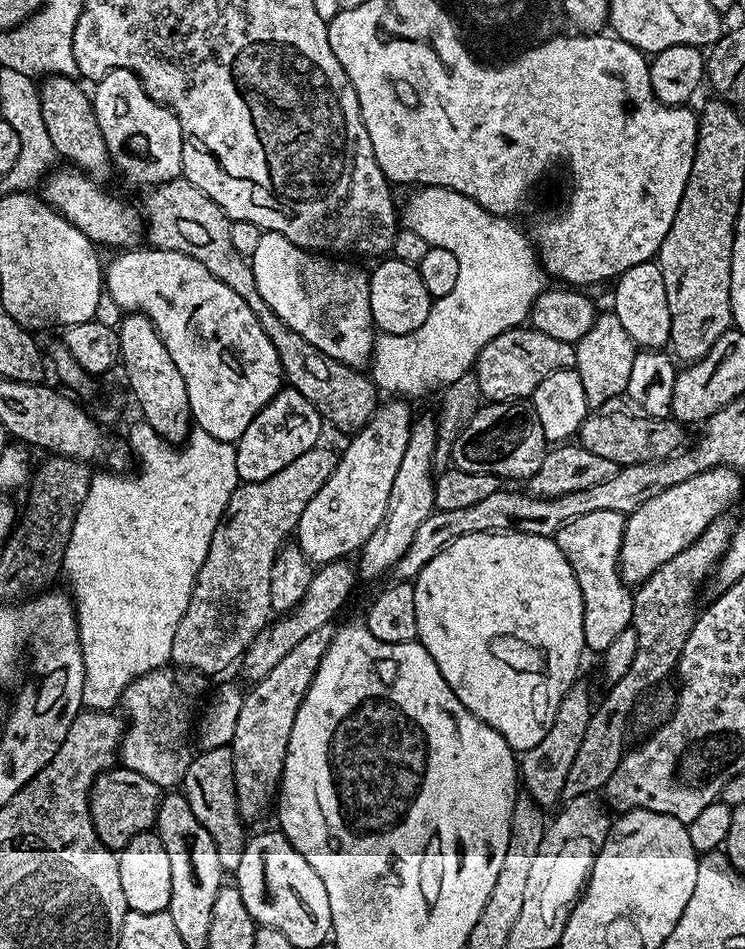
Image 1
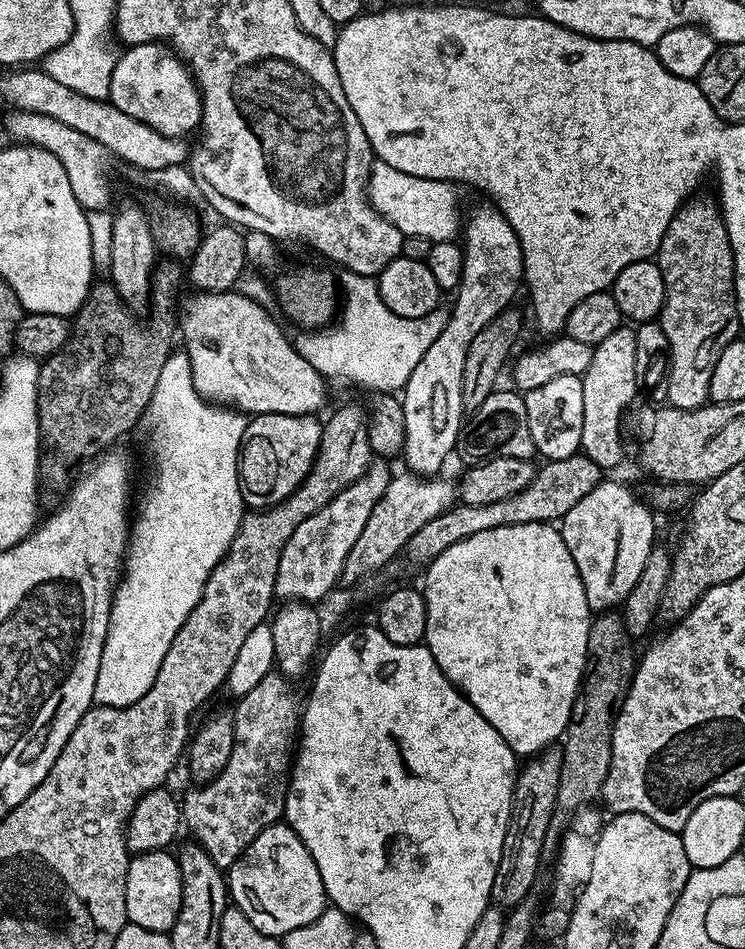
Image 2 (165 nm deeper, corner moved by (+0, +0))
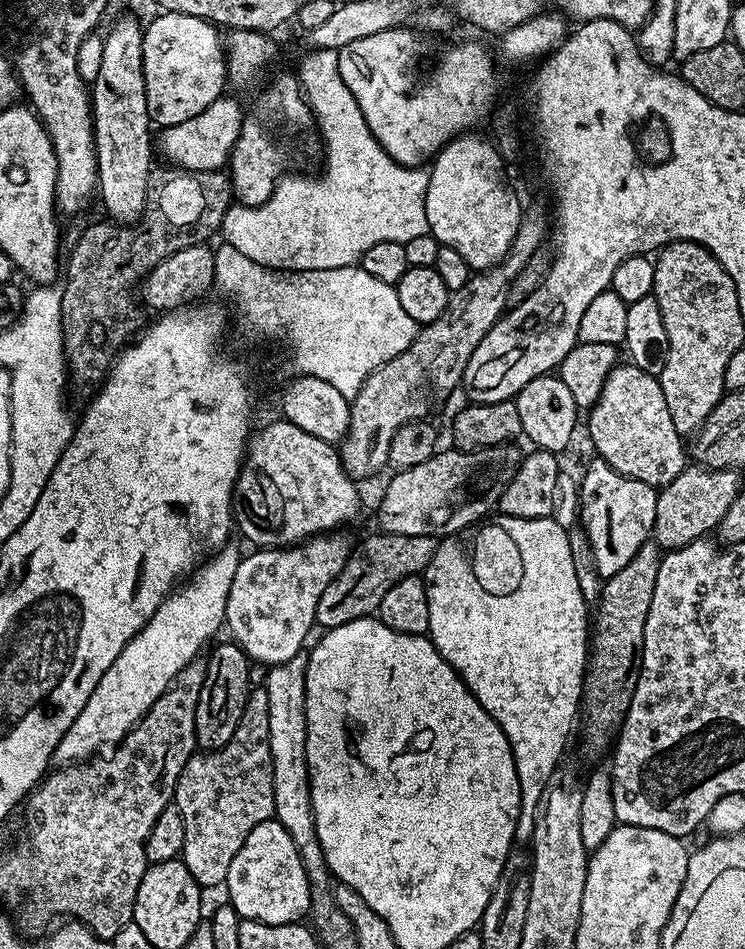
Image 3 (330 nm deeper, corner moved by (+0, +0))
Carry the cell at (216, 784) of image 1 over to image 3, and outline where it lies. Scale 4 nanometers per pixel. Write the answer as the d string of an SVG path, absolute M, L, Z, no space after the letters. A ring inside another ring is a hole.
M234 642L220 644L207 657L208 669L206 682L202 686L202 694L198 698L196 711L196 742L201 749L215 750L226 746L230 738L234 738L234 730L238 730L238 722L242 722L242 710L246 710L246 702L250 691L248 655Z

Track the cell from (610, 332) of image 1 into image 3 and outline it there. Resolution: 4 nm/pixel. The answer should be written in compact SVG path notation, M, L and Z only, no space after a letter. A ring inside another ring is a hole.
M631 362L617 363L616 368L606 378L606 386L602 386L602 394L598 394L598 402L587 413L588 436L592 439L592 448L599 459L604 460L618 474L634 478L638 482L646 482L657 490L674 482L678 474L686 466L686 444L674 430L674 422L670 422L670 409L666 407L666 394L662 394L662 386L657 377L646 370L638 370Z

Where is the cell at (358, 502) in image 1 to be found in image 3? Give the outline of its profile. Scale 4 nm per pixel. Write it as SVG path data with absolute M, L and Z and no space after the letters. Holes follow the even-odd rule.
M333 530L291 548L252 550L249 556L247 553L241 559L238 571L234 574L234 583L230 585L230 598L226 598L224 622L227 631L232 631L231 639L248 655L249 661L265 666L290 662L290 658L294 658L294 654L305 647L303 644L309 643L308 635L316 624L318 598L322 598L322 590L326 590L326 586L338 578L350 555L350 543L342 533Z

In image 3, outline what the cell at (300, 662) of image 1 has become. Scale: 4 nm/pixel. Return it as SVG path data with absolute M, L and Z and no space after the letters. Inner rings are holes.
M263 686L249 691L242 722L226 746L193 754L176 783L174 806L186 822L182 859L201 889L227 885L230 862L246 834L274 816L274 774L270 758L270 702Z

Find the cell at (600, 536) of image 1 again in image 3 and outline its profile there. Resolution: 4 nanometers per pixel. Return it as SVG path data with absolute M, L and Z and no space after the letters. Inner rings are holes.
M592 458L580 480L582 531L588 536L596 569L601 578L618 574L644 544L649 543L654 526L657 489L646 482L618 474L608 463Z

